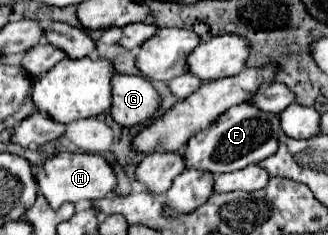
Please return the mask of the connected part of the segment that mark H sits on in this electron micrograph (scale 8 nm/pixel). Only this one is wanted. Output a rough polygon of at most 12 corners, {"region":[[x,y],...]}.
{"region":[[58,153],[36,173],[52,209],[114,191],[112,165],[94,153]]}

